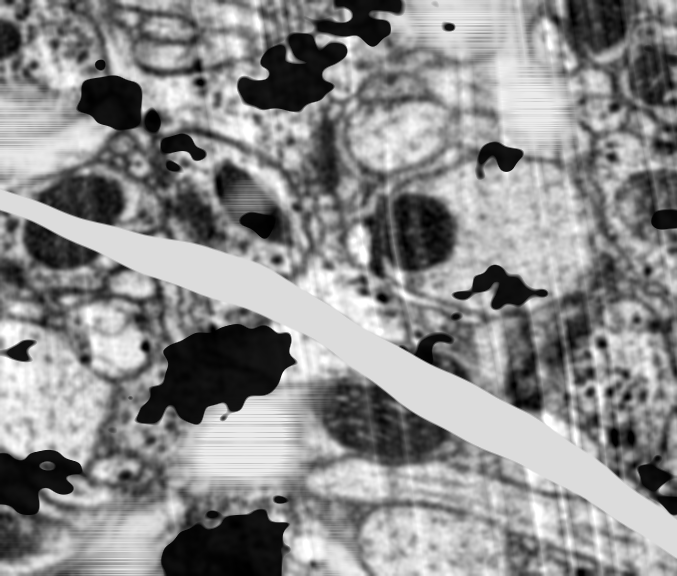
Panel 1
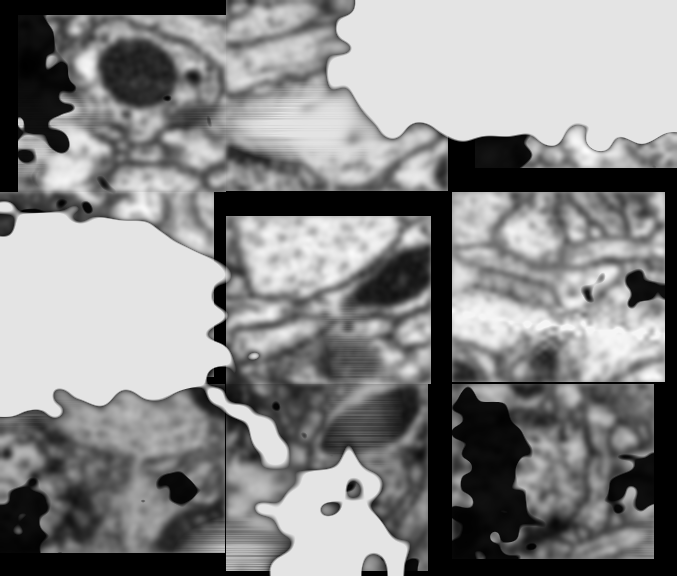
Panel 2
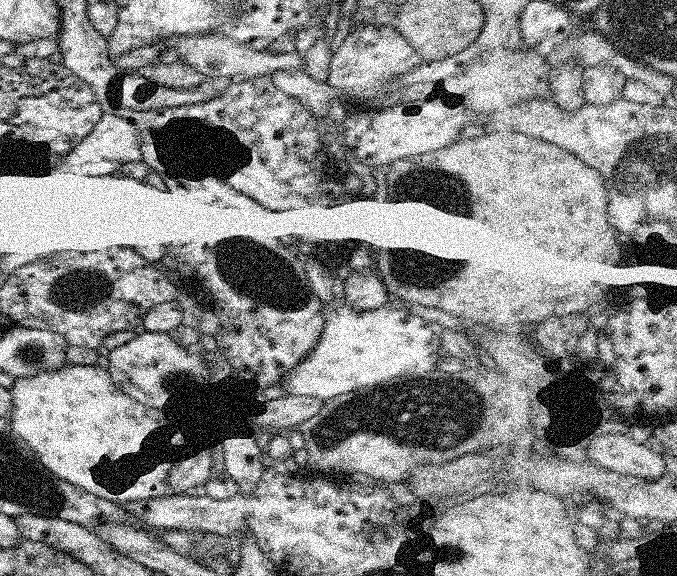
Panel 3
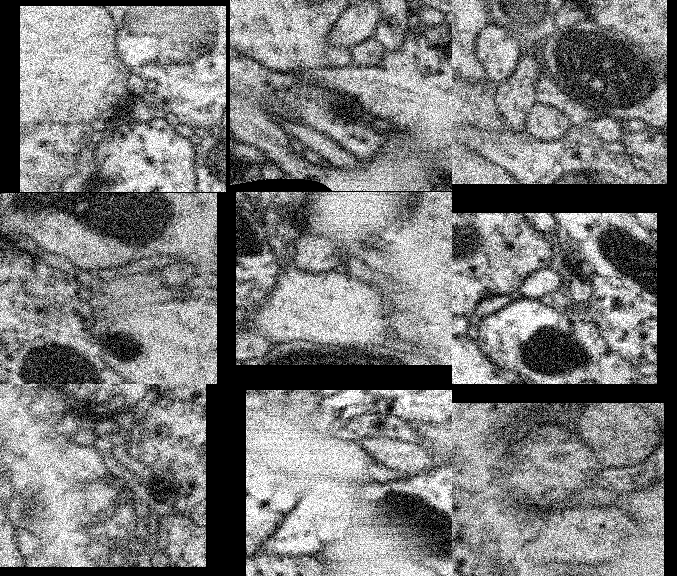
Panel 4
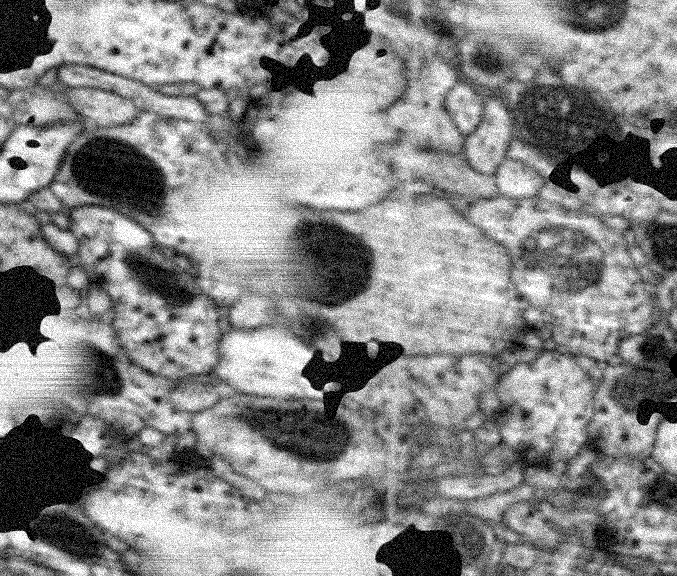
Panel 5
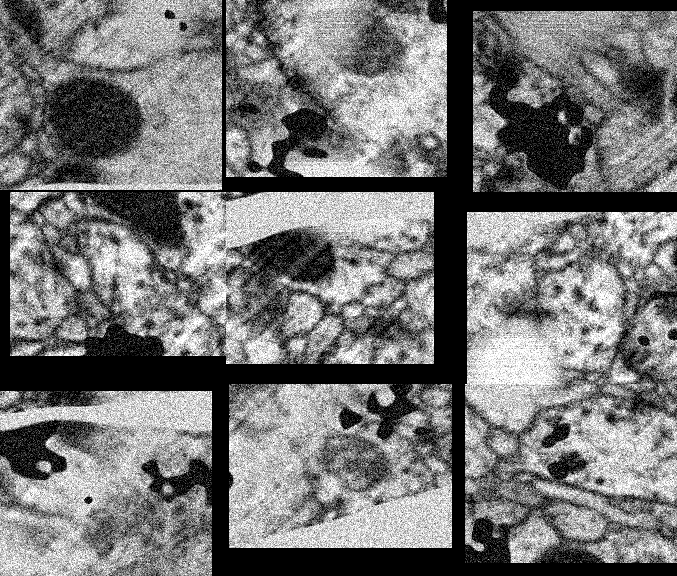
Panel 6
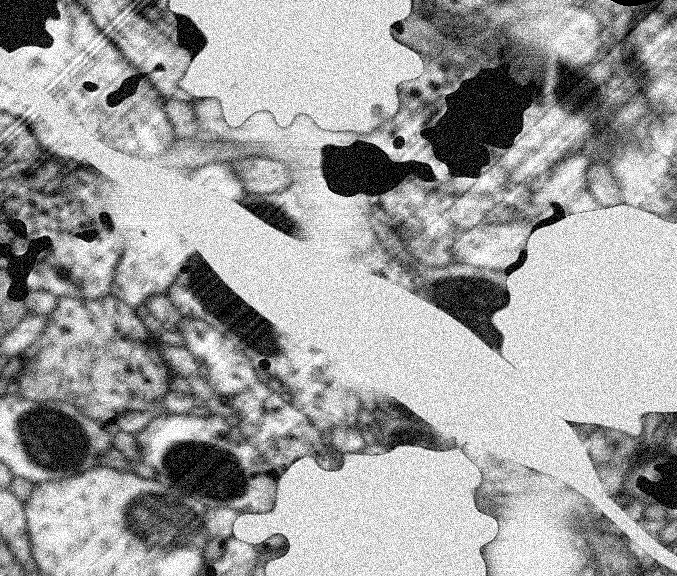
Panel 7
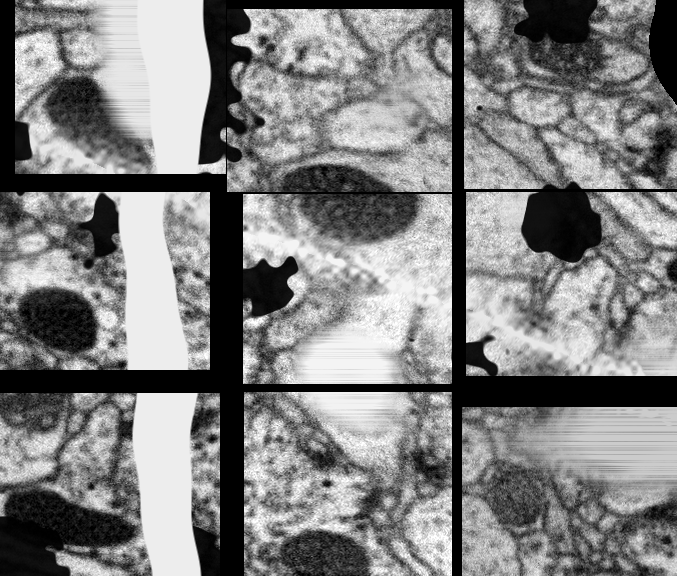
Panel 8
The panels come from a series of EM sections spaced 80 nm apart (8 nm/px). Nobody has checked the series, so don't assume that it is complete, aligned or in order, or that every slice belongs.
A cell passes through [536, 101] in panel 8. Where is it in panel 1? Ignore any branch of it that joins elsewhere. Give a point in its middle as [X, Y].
[602, 115]

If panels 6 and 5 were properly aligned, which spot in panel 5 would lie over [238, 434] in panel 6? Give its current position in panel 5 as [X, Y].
[462, 214]

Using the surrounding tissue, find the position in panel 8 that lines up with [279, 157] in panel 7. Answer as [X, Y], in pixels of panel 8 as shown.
[91, 26]

